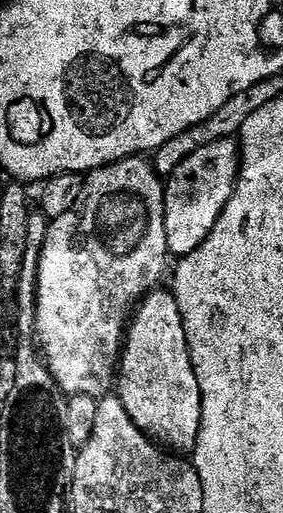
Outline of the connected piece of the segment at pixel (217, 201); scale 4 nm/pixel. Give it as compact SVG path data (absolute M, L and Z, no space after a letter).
M232 139L203 146L176 167L165 186L167 245L173 256L189 255L208 239L233 196L238 179L239 146Z

